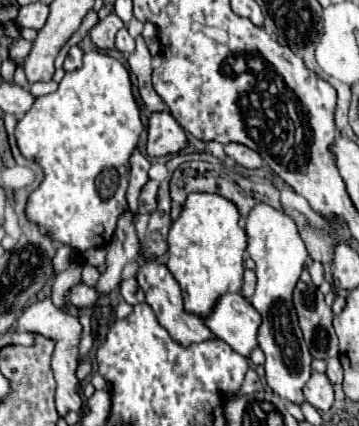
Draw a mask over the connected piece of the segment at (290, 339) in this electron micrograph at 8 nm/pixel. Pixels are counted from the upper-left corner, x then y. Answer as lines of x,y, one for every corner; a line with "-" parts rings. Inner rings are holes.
258,203
258,207
250,211
246,219
246,235
248,253
256,261
258,285
250,303
262,315
262,323
258,327
258,345
266,355
266,383
282,399
300,405
304,401
302,387
310,379
312,357
298,327
298,317
292,305
292,289
304,269
308,253
300,239
296,223
284,211
274,209
266,203

